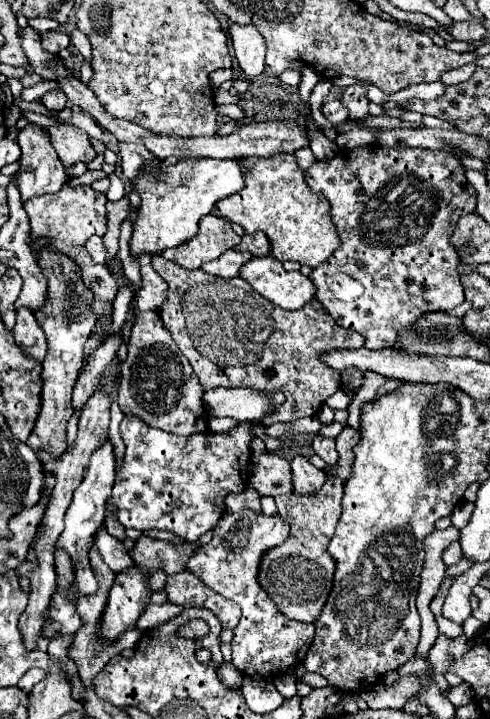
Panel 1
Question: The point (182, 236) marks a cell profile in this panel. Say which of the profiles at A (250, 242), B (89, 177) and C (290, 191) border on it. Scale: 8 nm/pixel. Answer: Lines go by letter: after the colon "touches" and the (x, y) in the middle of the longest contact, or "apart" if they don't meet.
A: apart
B: apart
C: touches (237, 191)

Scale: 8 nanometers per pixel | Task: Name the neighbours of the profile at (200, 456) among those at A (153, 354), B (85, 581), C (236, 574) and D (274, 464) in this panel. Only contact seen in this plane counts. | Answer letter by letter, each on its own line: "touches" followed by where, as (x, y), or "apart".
A: touches (163, 429)
B: touches (109, 494)
C: touches (218, 520)
D: touches (248, 470)

